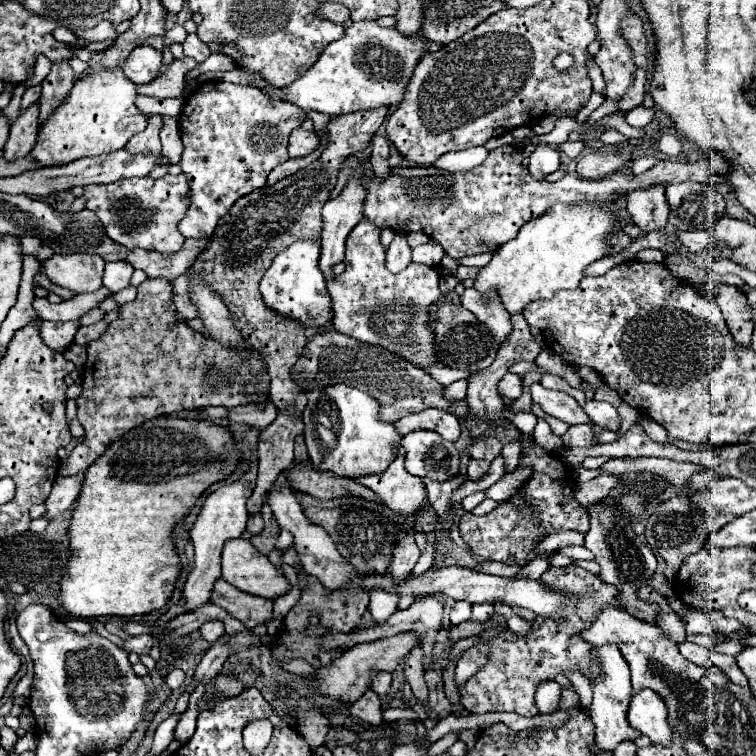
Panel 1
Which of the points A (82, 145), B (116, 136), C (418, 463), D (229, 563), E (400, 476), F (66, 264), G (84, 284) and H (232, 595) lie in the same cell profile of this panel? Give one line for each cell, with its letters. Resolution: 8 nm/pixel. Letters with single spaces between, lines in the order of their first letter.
A B
C
D
E
F G
H

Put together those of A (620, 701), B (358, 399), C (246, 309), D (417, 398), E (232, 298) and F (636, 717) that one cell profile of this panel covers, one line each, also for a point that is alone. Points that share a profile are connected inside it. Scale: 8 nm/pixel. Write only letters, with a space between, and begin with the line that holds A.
A
B
C E
D
F

